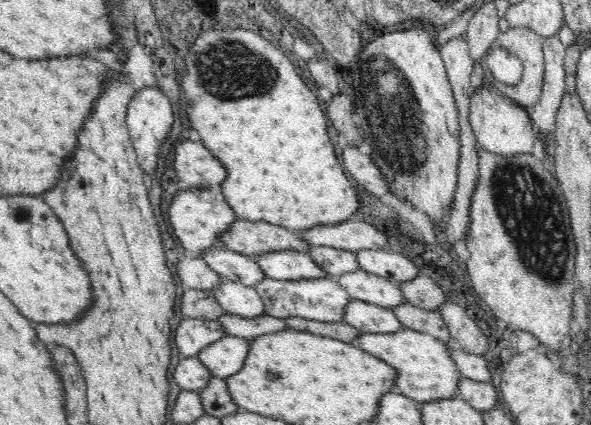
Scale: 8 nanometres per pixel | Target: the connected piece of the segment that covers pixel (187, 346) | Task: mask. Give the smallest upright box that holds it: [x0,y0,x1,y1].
[174,318,226,357]

